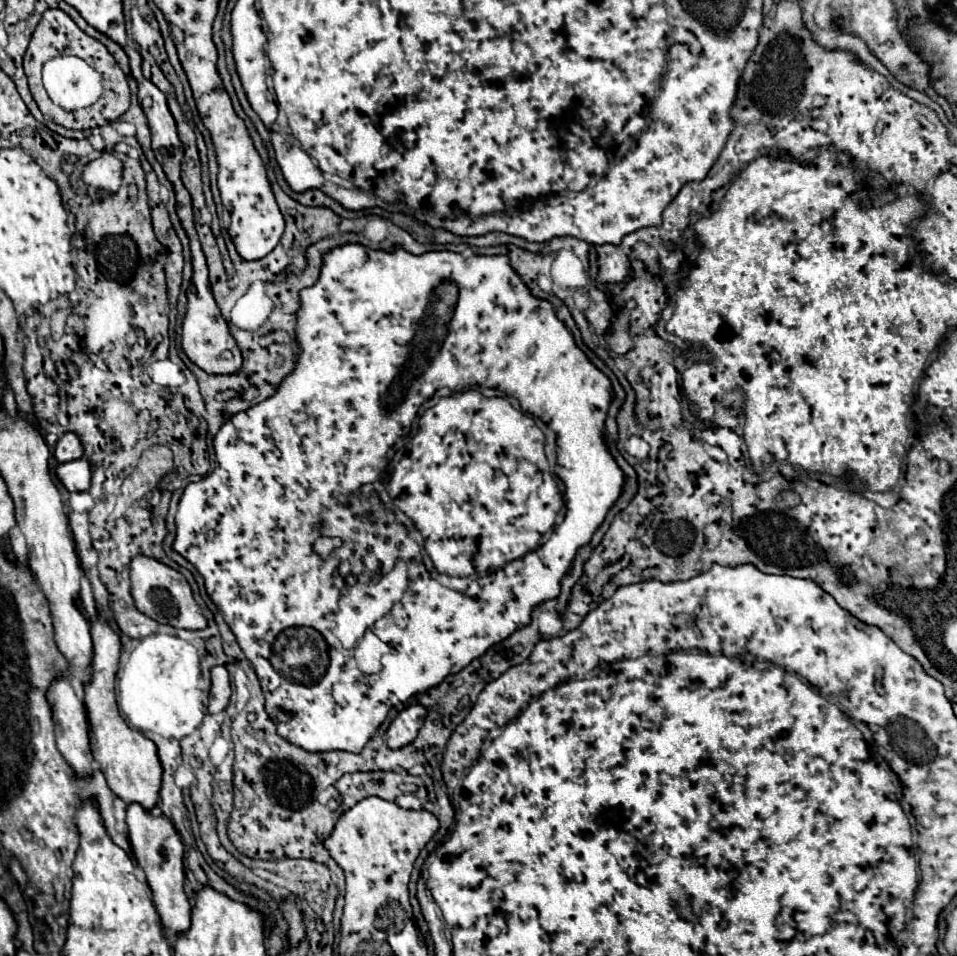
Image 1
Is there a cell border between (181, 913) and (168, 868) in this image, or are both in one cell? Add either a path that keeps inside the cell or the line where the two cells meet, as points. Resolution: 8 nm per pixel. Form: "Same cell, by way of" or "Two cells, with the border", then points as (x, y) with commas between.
Same cell, by way of (175, 891)

